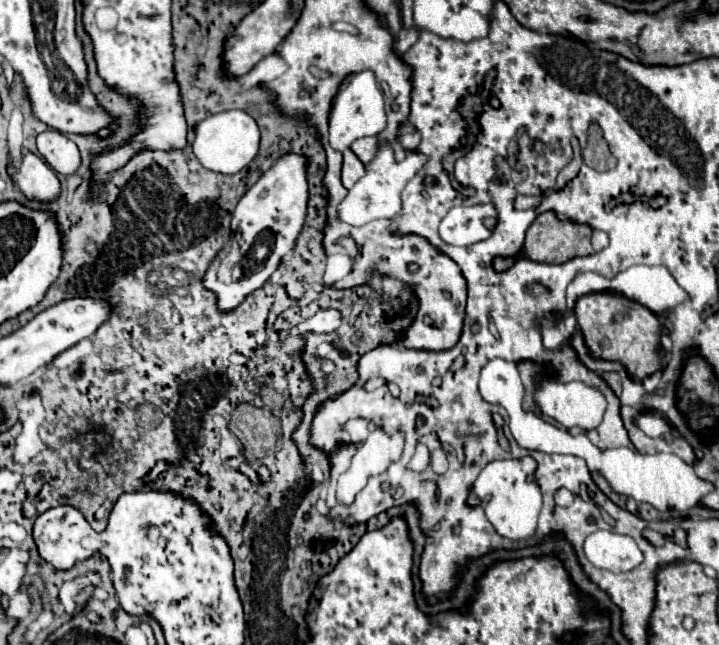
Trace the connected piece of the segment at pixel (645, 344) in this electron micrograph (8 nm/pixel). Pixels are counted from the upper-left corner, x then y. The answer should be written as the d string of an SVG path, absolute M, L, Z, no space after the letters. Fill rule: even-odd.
M593 292L577 300L575 314L585 334L585 344L589 346L595 358L617 360L637 378L647 378L661 368L663 364L663 358L659 352L661 350L661 324L659 324L657 314L651 312L647 306L635 300L629 300L621 294ZM599 340L609 340L609 346L601 346Z

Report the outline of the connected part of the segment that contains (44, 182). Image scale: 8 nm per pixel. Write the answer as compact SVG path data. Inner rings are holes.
M33 153L31 162L27 162L27 158L21 160L19 172L11 164L9 174L13 176L13 182L21 188L21 192L27 198L49 202L59 196L59 180L55 178L55 174L47 172L45 161Z

